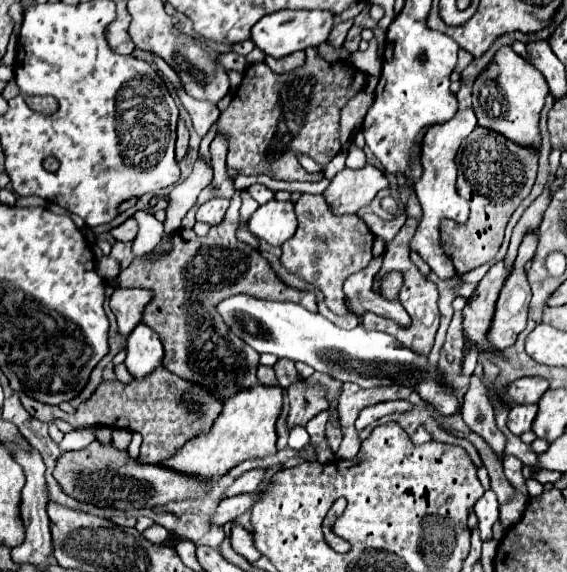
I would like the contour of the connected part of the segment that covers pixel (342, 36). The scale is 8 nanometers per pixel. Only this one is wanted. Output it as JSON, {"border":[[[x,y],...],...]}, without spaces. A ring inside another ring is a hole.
{"border":[[[346,20],[346,22],[338,22],[334,28],[332,28],[332,34],[328,36],[328,42],[334,46],[334,48],[340,48],[346,40],[346,34],[352,26],[352,20]]]}

